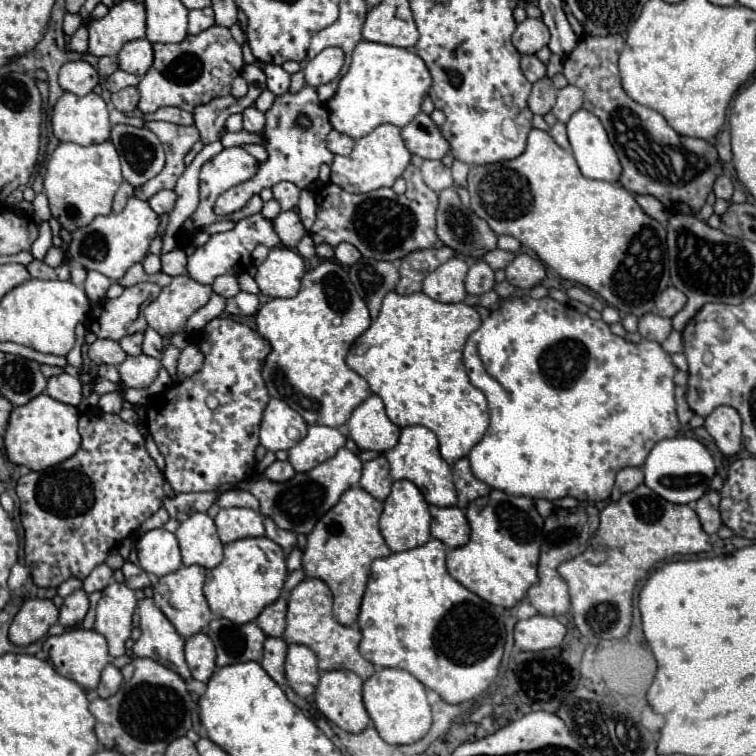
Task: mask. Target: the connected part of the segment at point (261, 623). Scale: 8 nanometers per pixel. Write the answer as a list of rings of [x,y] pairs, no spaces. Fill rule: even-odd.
[[[280,597],[272,605],[268,605],[256,619],[256,625],[268,635],[268,637],[282,637],[286,627],[286,599]]]

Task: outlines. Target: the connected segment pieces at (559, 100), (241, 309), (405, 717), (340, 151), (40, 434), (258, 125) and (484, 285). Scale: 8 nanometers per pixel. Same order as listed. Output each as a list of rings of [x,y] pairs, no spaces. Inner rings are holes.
[[[566,85],[564,89],[558,89],[558,97],[556,97],[556,105],[552,107],[552,113],[556,115],[558,121],[568,123],[568,119],[582,107],[582,99],[584,93],[578,87]]]
[[[240,291],[238,295],[234,295],[234,297],[228,299],[226,313],[238,315],[238,317],[246,317],[246,315],[252,315],[252,313],[258,309],[258,303],[260,303],[260,301],[258,301],[258,295]]]
[[[380,669],[370,679],[366,679],[364,705],[370,717],[370,723],[366,725],[366,729],[368,727],[378,729],[378,735],[390,745],[404,747],[404,745],[416,743],[428,733],[432,725],[432,713],[426,701],[424,685],[414,675],[402,669]]]
[[[334,129],[328,133],[326,143],[328,143],[328,149],[332,153],[336,153],[336,155],[348,155],[352,151],[352,147],[354,147],[352,137],[348,137],[348,135],[340,133],[340,131],[334,131]]]
[[[42,393],[34,397],[34,401],[12,409],[10,423],[4,435],[4,445],[8,459],[16,465],[28,467],[30,471],[44,471],[52,465],[58,465],[72,457],[80,447],[78,409]]]
[[[256,107],[246,109],[242,115],[244,115],[244,129],[246,129],[246,131],[258,133],[258,131],[264,129],[264,125],[266,125],[266,115],[264,115],[262,111],[258,111]]]
[[[484,261],[474,263],[468,269],[468,275],[466,275],[466,291],[468,291],[468,295],[480,297],[480,295],[488,293],[492,287],[494,287],[494,271]]]

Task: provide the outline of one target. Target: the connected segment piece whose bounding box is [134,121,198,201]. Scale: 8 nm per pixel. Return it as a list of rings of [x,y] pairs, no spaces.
[[[146,121],[146,127],[158,135],[166,149],[166,167],[158,177],[152,177],[146,181],[146,185],[136,189],[136,197],[148,201],[152,195],[156,195],[160,189],[174,189],[178,177],[184,171],[184,155],[190,151],[190,147],[198,141],[198,129],[164,123],[164,121]]]

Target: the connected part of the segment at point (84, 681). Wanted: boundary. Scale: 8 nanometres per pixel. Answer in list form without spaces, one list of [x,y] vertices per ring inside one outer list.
[[[72,629],[72,631],[66,631],[62,635],[56,635],[56,637],[48,637],[44,641],[44,651],[46,655],[50,657],[54,669],[62,675],[62,677],[68,677],[72,681],[76,681],[82,689],[96,689],[98,683],[100,683],[100,673],[102,669],[110,663],[110,655],[108,655],[108,645],[106,645],[106,639],[96,633],[94,629],[92,631],[86,631],[86,629]]]

